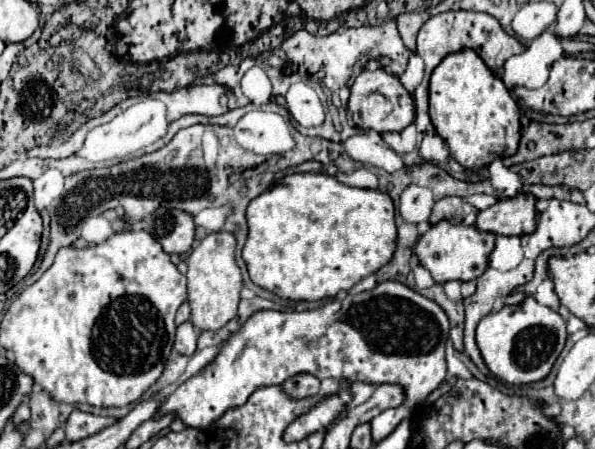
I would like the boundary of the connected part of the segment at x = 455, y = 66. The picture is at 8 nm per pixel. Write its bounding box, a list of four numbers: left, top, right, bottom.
[429,49,519,171]

